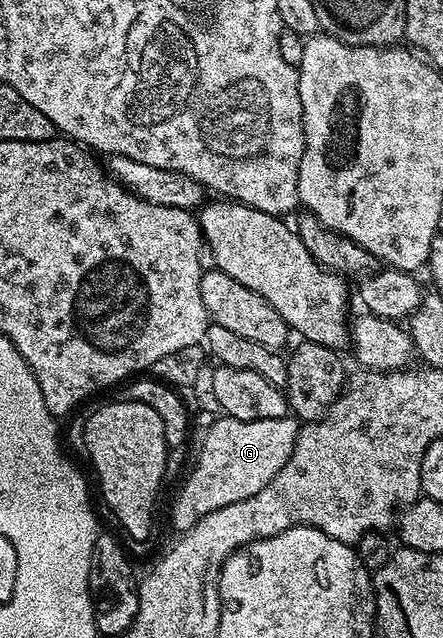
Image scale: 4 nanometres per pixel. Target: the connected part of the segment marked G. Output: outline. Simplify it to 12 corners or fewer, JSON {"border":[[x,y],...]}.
{"border":[[219,417],[171,503],[176,532],[261,493],[300,426]]}

